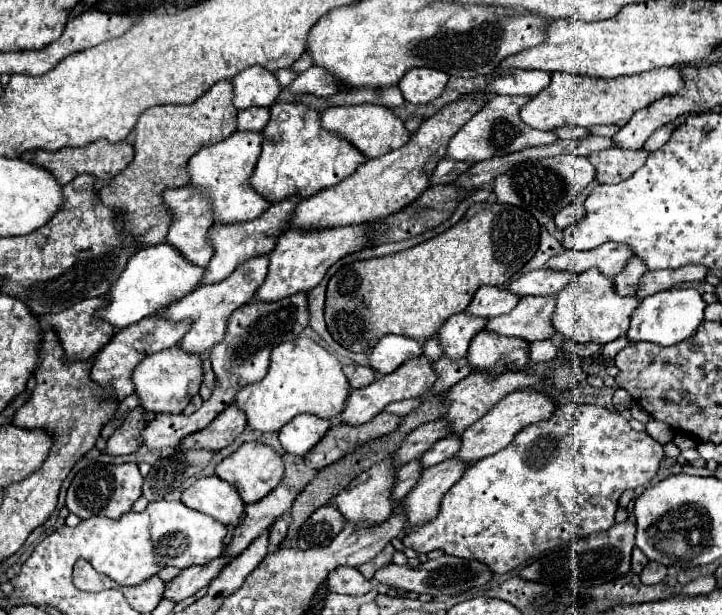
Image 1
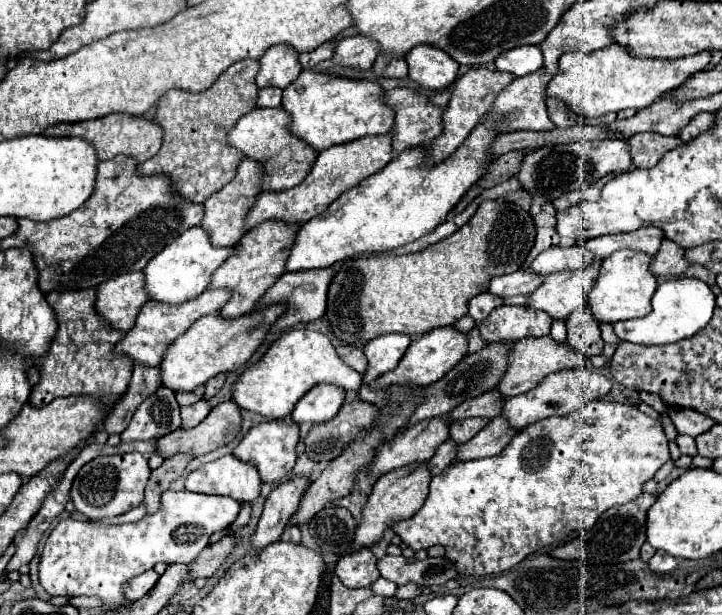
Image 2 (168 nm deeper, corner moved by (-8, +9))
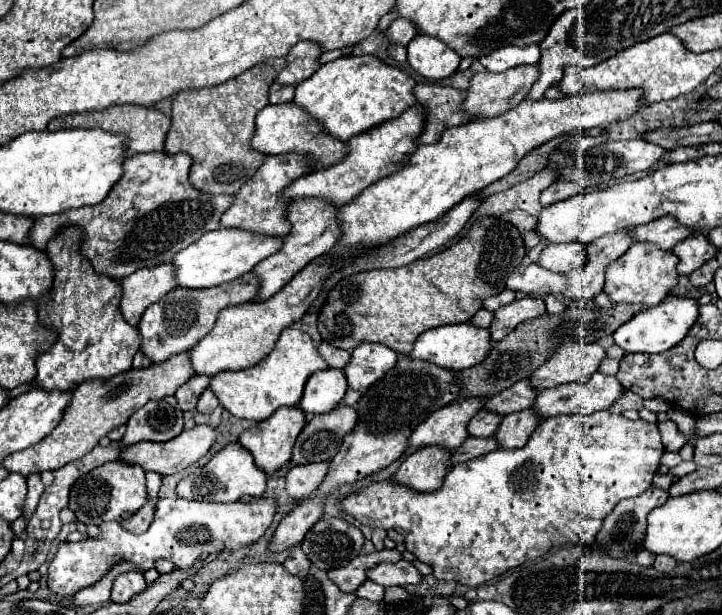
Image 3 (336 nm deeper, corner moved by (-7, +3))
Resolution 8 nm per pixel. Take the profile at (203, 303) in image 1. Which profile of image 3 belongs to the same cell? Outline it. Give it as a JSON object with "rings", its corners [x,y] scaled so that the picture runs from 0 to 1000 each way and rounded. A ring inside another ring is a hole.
{"rings":[[[416,324],[413,330],[399,333],[396,356],[402,363],[402,379],[391,385],[391,402],[380,415],[360,424],[346,441],[346,447],[352,447],[360,457],[357,480],[349,489],[368,489],[377,480],[382,480],[393,463],[404,457],[410,444],[416,444],[429,424],[435,424],[440,415],[446,415],[449,408],[454,408],[454,402],[465,395],[471,382],[471,372],[465,363],[465,343],[468,340],[457,337],[454,330],[446,330],[443,324]]]}

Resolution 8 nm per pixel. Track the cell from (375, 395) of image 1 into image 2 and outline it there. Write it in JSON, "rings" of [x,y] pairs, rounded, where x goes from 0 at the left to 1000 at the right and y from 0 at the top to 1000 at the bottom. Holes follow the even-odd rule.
{"rings":[[[605,532],[597,535],[591,541],[586,541],[580,551],[575,548],[564,567],[564,574],[558,577],[558,584],[553,587],[553,593],[533,607],[530,613],[525,613],[525,623],[530,629],[539,629],[542,623],[578,623],[578,626],[594,626],[602,623],[605,616],[611,616],[619,603],[625,603],[644,577],[647,577],[647,558],[650,558],[650,545],[633,538],[630,532]]]}

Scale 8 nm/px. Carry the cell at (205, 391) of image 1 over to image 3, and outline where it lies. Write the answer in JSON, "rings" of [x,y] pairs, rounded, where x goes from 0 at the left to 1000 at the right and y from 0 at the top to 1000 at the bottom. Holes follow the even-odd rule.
{"rings":[[[288,629],[288,633],[283,633],[283,639],[277,642],[277,649],[274,649],[274,668],[277,672],[294,672],[296,665],[302,662],[302,646],[296,642],[296,636]]]}

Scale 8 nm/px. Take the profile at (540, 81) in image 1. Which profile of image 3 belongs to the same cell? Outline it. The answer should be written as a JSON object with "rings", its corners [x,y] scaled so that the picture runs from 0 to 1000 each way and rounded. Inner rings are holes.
{"rings":[[[745,73],[734,76],[695,76],[681,83],[679,89],[668,93],[665,102],[684,119],[720,109],[720,106],[742,106],[748,99],[748,80]]]}

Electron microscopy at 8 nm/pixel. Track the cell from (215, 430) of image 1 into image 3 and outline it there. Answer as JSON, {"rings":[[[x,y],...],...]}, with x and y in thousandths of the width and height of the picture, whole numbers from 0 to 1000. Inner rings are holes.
{"rings":[[[271,691],[266,698],[255,698],[247,711],[241,711],[241,714],[235,714],[230,720],[199,717],[199,720],[180,724],[180,727],[175,727],[169,733],[169,750],[188,753],[188,756],[199,759],[199,766],[216,766],[216,769],[224,769],[224,772],[238,772],[238,769],[247,769],[247,766],[258,763],[260,756],[277,750],[294,730],[302,707],[305,707],[302,698],[294,694],[294,691]]]}

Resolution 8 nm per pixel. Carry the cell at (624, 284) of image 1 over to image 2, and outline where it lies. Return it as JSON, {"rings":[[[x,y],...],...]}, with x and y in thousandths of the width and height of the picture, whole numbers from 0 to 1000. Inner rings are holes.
{"rings":[[[921,389],[913,411],[907,415],[907,428],[902,437],[916,450],[940,450],[949,447],[949,441],[957,434],[957,428],[949,421],[946,402],[940,402],[935,392]]]}

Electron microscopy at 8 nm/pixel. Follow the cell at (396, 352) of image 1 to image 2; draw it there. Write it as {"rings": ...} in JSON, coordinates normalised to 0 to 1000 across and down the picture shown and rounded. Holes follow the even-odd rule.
{"rings":[[[539,541],[539,545],[528,545],[508,554],[503,571],[511,593],[508,593],[508,607],[503,607],[503,623],[514,623],[530,607],[544,603],[553,584],[558,580],[558,574],[564,571],[566,558],[569,551],[558,541]]]}

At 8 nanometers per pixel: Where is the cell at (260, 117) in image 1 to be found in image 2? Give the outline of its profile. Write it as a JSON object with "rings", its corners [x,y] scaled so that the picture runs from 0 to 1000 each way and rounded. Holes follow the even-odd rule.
{"rings":[[[364,141],[359,148],[356,171],[359,174],[386,174],[389,171],[389,145],[386,141]]]}

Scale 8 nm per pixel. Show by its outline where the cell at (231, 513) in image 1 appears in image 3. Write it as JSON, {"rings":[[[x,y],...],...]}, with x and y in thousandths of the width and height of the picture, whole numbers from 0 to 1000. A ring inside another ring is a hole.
{"rings":[[[319,720],[310,730],[305,730],[288,750],[288,756],[258,772],[247,785],[244,802],[252,811],[269,811],[269,815],[330,815],[335,805],[363,808],[368,795],[368,779],[371,776],[363,772],[363,766],[355,759],[349,740],[332,720]]]}

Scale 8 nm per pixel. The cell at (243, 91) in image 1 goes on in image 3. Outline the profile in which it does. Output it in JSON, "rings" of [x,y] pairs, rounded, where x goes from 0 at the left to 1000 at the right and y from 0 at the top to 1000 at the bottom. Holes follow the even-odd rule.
{"rings":[[[432,67],[410,70],[396,89],[396,109],[385,119],[380,132],[388,138],[413,138],[416,132],[427,128],[443,109],[440,102],[443,86],[446,83]]]}

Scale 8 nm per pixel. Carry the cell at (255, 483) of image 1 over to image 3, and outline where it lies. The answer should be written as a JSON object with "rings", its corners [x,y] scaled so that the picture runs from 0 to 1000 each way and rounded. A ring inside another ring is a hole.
{"rings":[[[391,662],[388,668],[382,668],[377,678],[371,678],[368,685],[360,685],[357,691],[341,698],[332,707],[332,724],[338,730],[343,730],[352,743],[352,753],[368,769],[368,772],[380,772],[385,769],[393,756],[402,753],[404,746],[404,727],[410,720],[410,711],[416,707],[418,694],[424,691],[424,678],[418,675],[418,668],[413,668],[413,662]]]}

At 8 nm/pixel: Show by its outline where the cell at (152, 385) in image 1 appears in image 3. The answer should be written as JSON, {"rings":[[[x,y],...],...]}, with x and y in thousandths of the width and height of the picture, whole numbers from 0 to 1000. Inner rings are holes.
{"rings":[[[452,418],[435,421],[429,431],[424,431],[421,441],[416,441],[391,473],[385,473],[377,486],[360,489],[360,493],[335,493],[324,499],[313,499],[302,509],[302,519],[294,532],[294,538],[280,548],[263,571],[263,587],[269,610],[285,610],[296,613],[307,603],[332,603],[352,597],[360,590],[371,571],[380,564],[380,558],[388,548],[388,538],[402,532],[407,522],[413,522],[432,489],[440,483],[440,473],[446,470],[446,457],[463,441],[465,428],[452,424]]]}

